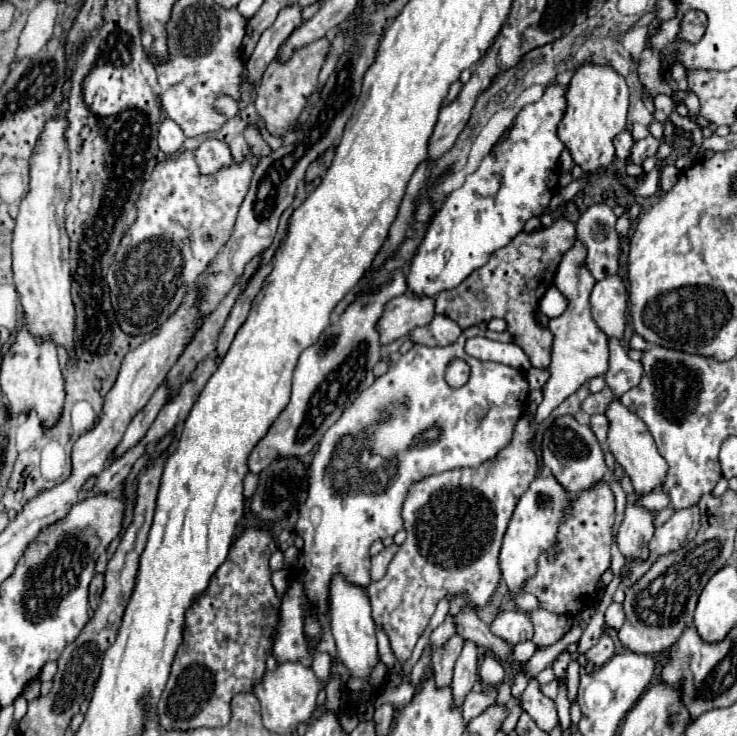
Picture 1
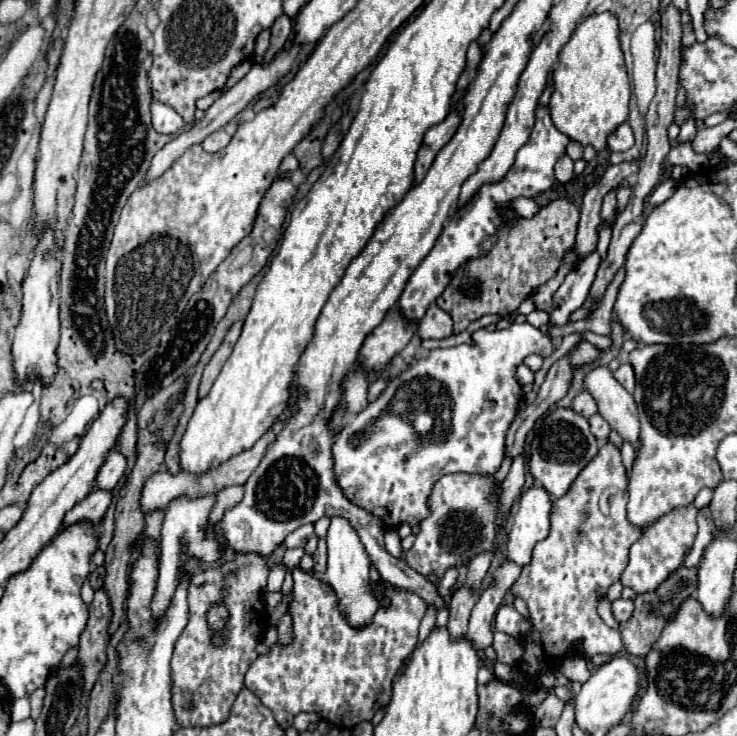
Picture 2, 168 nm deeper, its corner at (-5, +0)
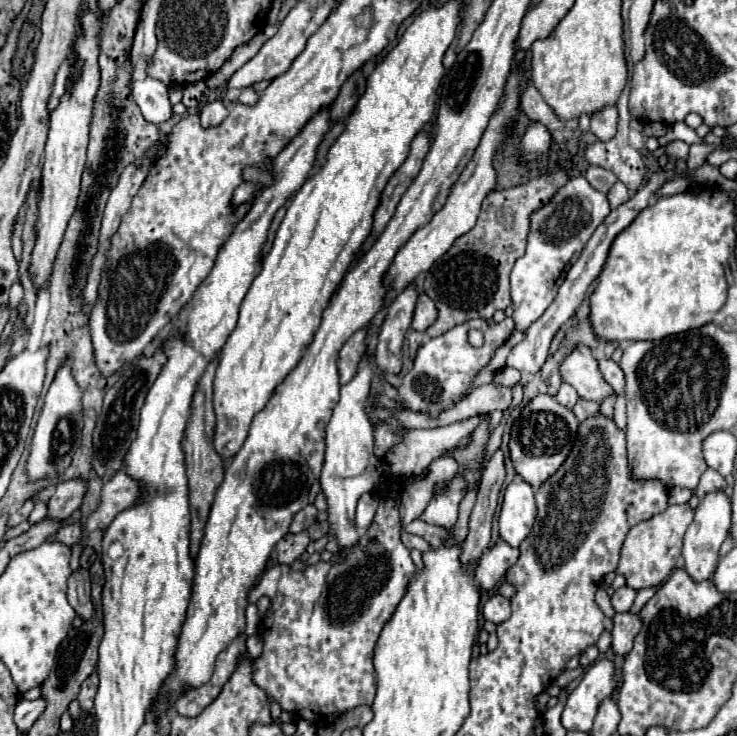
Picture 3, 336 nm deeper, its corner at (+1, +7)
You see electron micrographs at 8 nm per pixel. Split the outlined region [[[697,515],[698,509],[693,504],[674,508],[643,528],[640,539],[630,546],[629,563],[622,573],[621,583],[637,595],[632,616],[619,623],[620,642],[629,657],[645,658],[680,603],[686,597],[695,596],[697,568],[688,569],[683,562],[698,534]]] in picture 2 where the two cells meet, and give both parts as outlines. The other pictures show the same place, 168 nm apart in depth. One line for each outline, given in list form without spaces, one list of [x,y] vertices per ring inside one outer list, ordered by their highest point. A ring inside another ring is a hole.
[[[695,505],[679,506],[643,528],[640,539],[630,546],[629,563],[621,576],[623,587],[633,589],[636,594],[656,591],[660,584],[683,566],[698,534],[697,515]]]
[[[680,566],[680,568],[668,577],[664,583],[660,584],[656,591],[641,593],[636,595],[634,599],[634,611],[628,621],[619,623],[620,642],[623,643],[624,653],[629,657],[644,657],[652,649],[652,645],[660,637],[665,623],[672,619],[680,603],[689,596],[695,596],[697,589],[697,568],[688,569]]]

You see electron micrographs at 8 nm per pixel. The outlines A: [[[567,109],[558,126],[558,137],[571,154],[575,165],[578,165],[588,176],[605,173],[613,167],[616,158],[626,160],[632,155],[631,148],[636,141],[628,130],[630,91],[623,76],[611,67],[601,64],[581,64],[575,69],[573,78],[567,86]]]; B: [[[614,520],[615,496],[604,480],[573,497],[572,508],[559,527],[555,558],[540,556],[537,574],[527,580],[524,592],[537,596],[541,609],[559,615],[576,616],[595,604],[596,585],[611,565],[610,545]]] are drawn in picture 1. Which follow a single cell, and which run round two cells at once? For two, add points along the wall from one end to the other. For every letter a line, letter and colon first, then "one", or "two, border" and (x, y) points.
A: two, border (627, 128), (613, 140), (614, 155), (616, 157)
B: one

